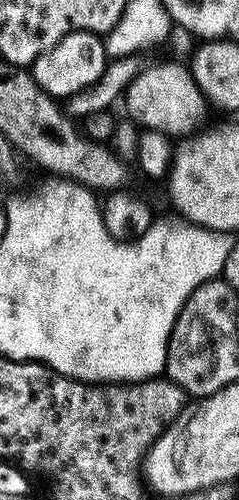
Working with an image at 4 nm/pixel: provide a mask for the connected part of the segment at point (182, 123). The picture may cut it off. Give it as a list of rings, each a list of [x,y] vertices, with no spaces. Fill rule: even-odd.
[[[164,60],[159,66],[148,65],[123,95],[128,117],[145,130],[157,130],[177,140],[189,136],[205,118],[207,99],[195,84],[193,71],[177,60]]]

